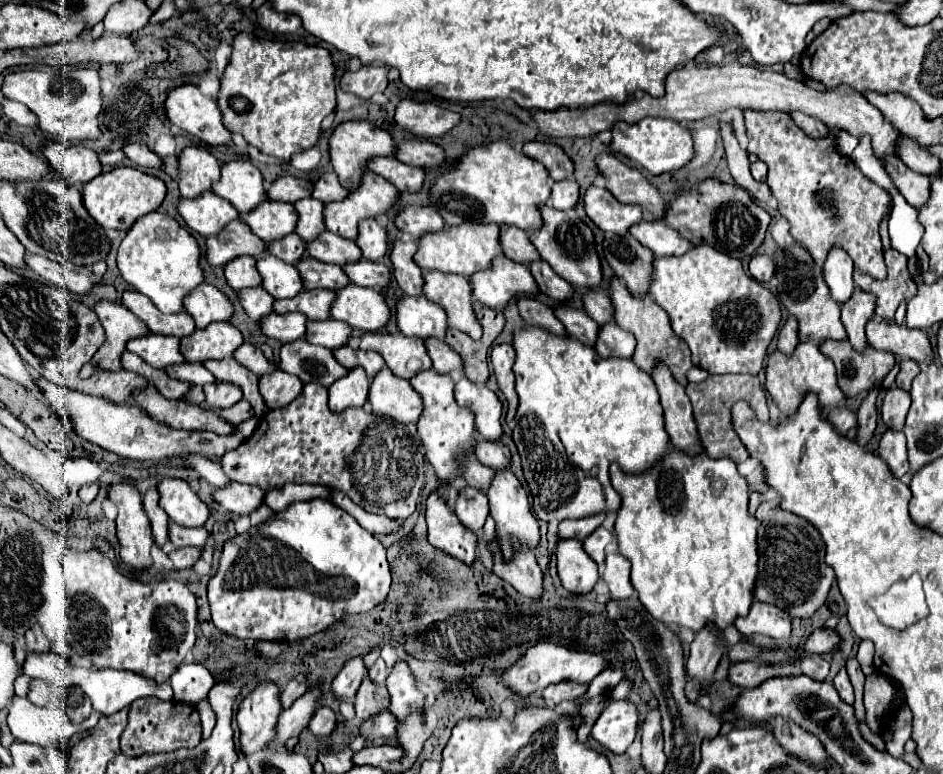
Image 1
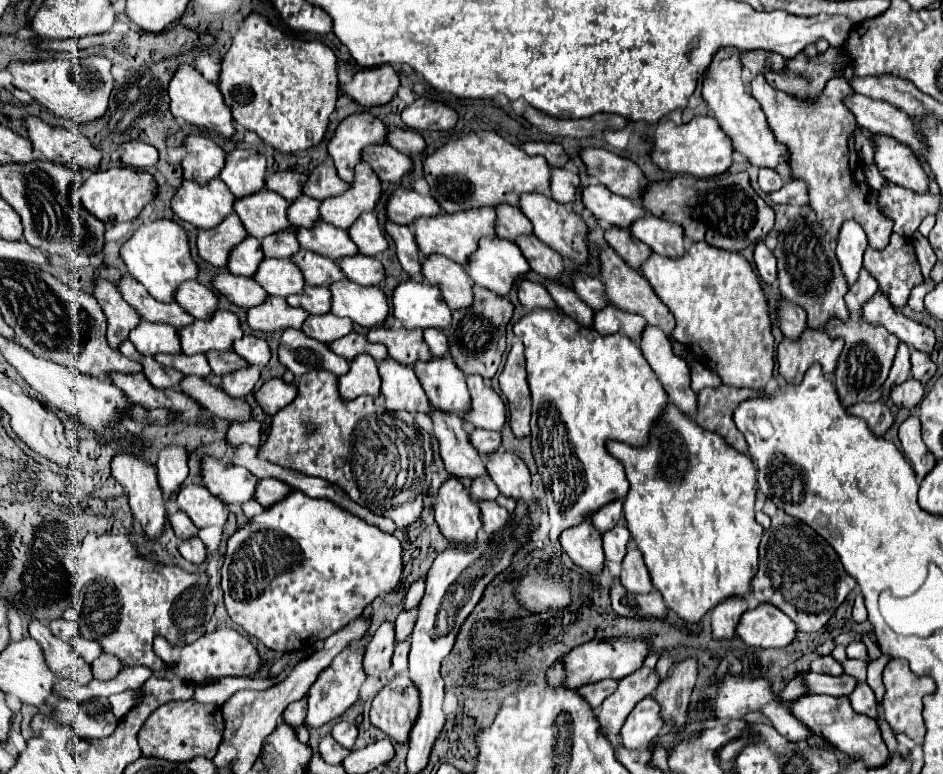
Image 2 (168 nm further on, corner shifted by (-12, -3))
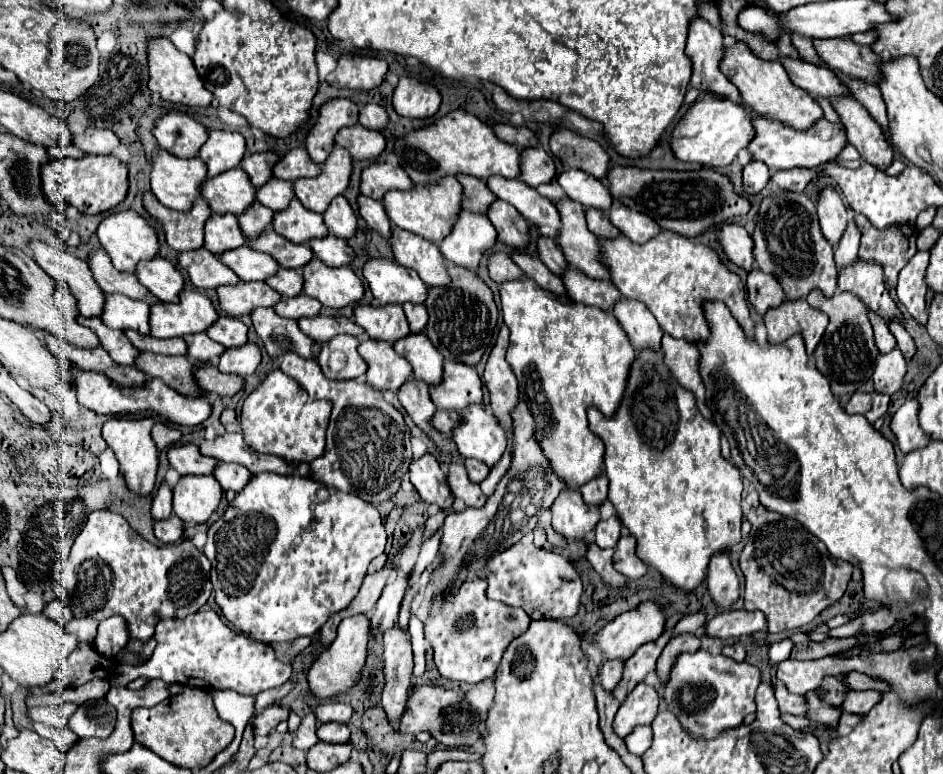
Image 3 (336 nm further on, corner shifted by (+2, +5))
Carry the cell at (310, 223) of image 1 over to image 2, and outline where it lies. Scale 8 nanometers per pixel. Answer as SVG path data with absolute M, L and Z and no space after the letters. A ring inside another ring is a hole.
M301 194L297 200L293 200L287 208L287 220L291 222L291 226L295 228L311 228L317 218L319 218L319 200L315 198L309 198L305 194Z

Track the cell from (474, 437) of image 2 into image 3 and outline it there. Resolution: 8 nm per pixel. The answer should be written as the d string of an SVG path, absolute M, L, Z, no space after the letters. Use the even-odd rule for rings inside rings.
M439 410L435 416L433 416L433 426L439 430L439 432L445 432L445 434L451 434L453 428L457 428L457 424L461 424L461 416L459 412L449 412L449 410Z

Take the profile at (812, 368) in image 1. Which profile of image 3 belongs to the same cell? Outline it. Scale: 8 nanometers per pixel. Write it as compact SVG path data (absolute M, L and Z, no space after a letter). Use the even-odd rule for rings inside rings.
M785 300L781 306L769 310L763 318L767 326L767 338L771 344L781 344L791 336L801 334L809 356L815 352L827 328L827 316L819 310L813 310L805 300Z

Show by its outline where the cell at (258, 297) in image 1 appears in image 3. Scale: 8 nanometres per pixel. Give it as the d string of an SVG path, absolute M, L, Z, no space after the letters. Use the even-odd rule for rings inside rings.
M199 248L199 250L189 250L179 254L179 266L183 266L197 288L219 288L219 286L233 286L239 284L239 276L217 256L213 256L209 250Z

